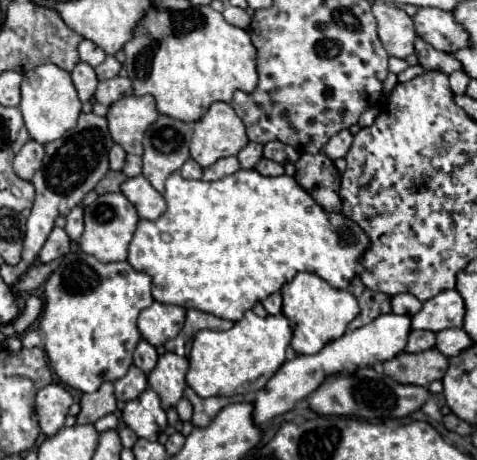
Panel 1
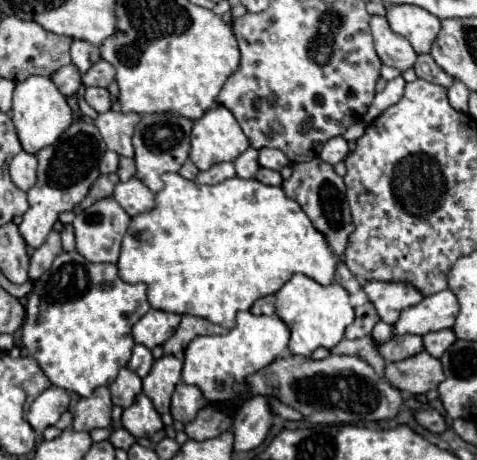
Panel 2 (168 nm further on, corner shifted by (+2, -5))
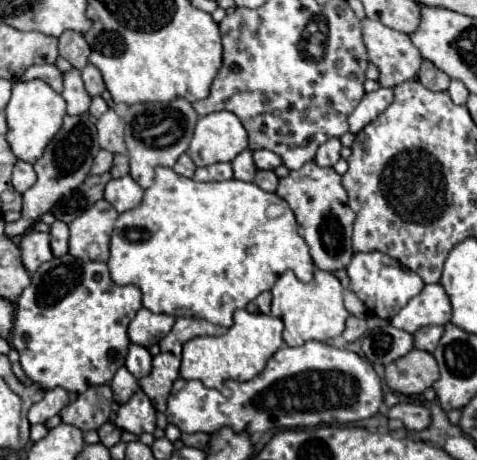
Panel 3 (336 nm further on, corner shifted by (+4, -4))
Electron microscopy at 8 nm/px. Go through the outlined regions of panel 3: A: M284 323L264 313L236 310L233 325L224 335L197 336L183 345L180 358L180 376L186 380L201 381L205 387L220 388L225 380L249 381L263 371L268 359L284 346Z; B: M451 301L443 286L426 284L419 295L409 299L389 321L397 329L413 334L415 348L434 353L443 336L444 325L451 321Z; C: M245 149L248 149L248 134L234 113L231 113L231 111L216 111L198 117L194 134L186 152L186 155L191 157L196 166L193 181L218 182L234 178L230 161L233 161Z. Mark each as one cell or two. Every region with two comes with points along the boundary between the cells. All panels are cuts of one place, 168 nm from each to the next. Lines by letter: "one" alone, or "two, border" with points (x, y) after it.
A: one
B: two, border (443, 326), (423, 326), (413, 334)
C: two, border (229, 162), (214, 162), (196, 168)

